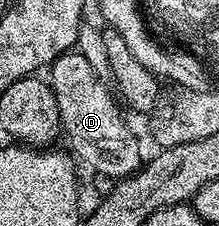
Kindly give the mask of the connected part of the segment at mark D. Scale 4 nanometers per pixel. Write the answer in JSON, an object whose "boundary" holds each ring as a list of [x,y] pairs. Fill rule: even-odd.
{"boundary":[[[78,52],[61,54],[53,62],[47,78],[55,92],[62,131],[65,133],[66,140],[68,138],[71,142],[74,150],[72,153],[91,166],[93,172],[97,174],[120,180],[136,173],[143,164],[141,146],[121,116],[122,107],[118,99],[96,74],[95,69],[91,68],[84,56]]]}

